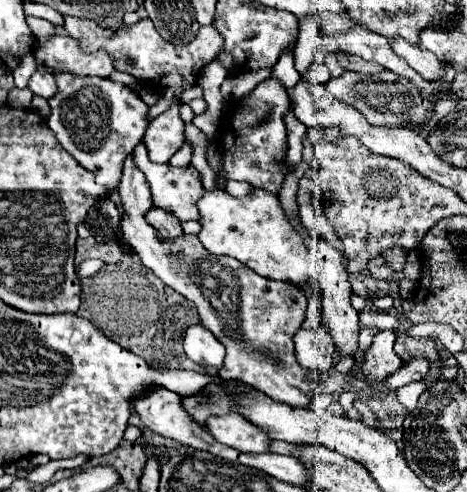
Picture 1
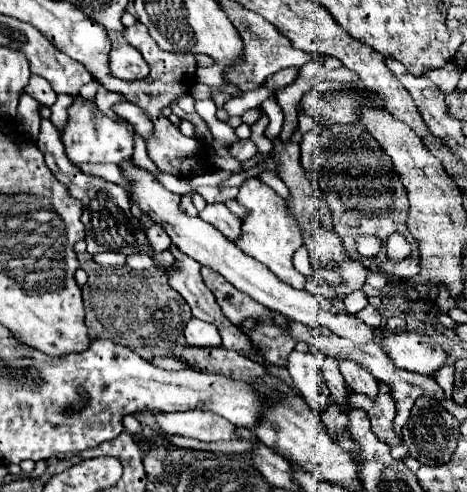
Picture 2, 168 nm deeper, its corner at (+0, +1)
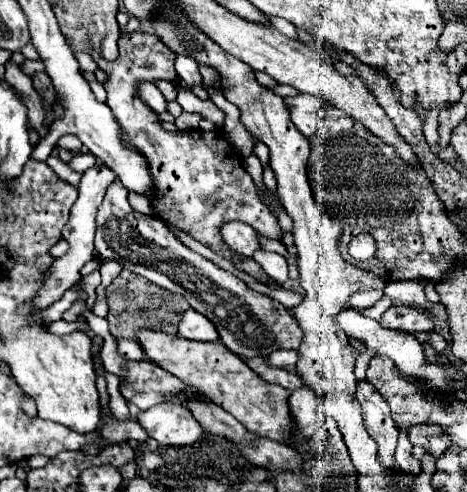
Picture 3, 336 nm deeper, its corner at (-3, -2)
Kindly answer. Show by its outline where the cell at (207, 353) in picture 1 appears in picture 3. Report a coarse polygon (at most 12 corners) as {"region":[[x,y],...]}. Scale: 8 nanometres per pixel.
{"region":[[187,310],[179,334],[187,340],[217,342],[219,334],[209,318]]}

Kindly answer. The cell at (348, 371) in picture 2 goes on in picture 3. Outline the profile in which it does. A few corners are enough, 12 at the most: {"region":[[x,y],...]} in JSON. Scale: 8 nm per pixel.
{"region":[[367,380],[355,396],[365,428],[379,444],[381,464],[393,468],[399,430],[389,406]]}

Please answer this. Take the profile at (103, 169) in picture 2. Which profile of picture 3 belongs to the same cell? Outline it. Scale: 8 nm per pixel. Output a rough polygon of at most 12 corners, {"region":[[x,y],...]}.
{"region":[[91,153],[79,154],[67,164],[75,171],[83,172],[90,166]]}

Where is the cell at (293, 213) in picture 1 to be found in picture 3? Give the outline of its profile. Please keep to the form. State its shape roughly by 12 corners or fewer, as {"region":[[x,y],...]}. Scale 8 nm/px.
{"region":[[280,349],[268,356],[267,364],[292,368],[298,360],[296,350]]}

